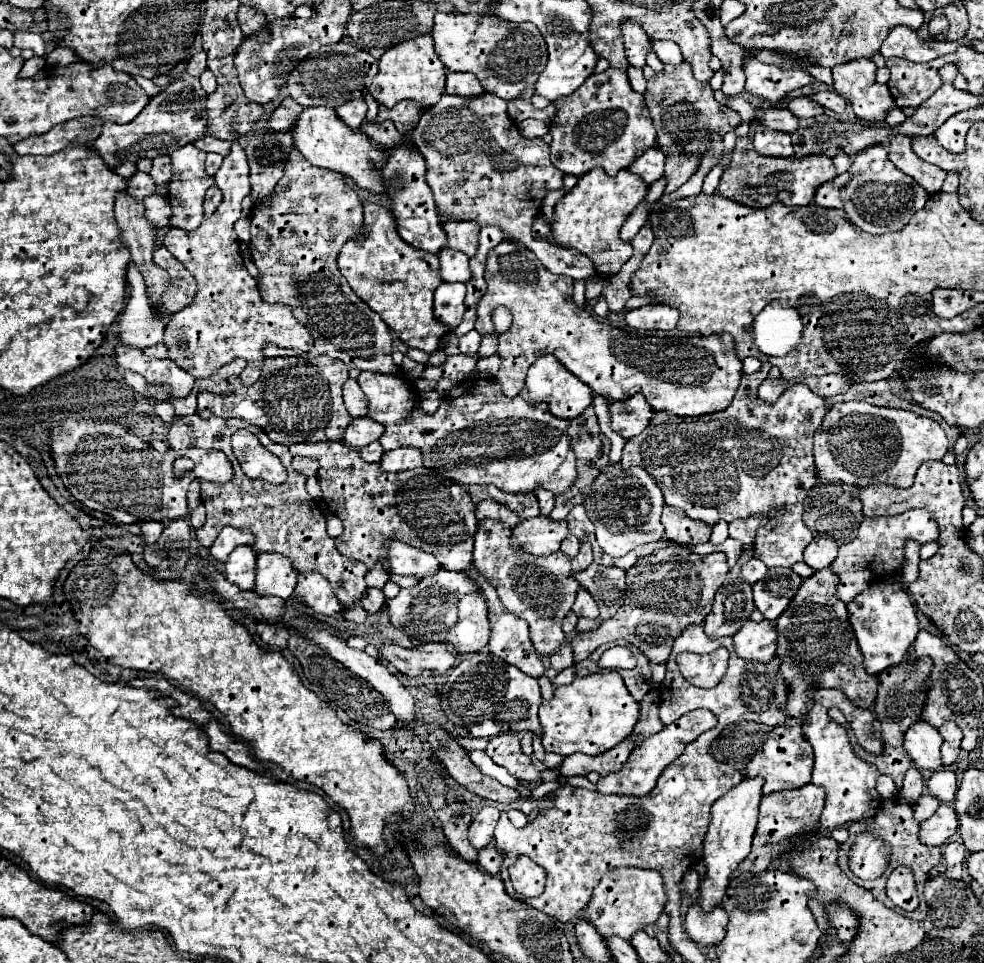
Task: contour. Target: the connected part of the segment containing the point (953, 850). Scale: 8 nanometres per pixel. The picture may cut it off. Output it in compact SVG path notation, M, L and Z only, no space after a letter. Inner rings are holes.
M949 841L945 847L943 847L943 859L947 861L947 865L955 865L955 863L963 863L965 859L965 847L963 843L959 841Z

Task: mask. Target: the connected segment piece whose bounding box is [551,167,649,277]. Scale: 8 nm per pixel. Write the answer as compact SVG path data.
M601 167L591 169L579 179L579 183L567 191L555 205L551 233L557 245L567 249L577 249L595 263L597 275L617 275L623 265L623 241L619 231L633 209L645 199L649 185L627 169L609 177Z

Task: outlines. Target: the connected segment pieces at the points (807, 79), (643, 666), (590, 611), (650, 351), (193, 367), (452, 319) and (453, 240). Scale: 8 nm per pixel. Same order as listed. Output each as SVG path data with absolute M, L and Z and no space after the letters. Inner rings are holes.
M747 53L745 65L743 65L747 75L745 91L769 103L779 103L787 97L787 93L811 83L811 75L807 75L801 69L803 59L795 59L791 55L785 55L785 59L791 59L791 63L795 63L791 71L779 71L777 67L759 63L757 59L751 59Z
M615 641L613 645L625 645L625 647L629 647L629 649L633 651L633 655L637 657L637 667L635 667L635 669L629 669L629 671L627 671L627 669L619 669L619 675L623 677L629 693L631 693L637 701L641 701L641 699L649 693L649 689L651 689L649 659L647 659L643 653L639 653L639 651L637 651L631 643L627 643L627 641Z
M579 589L579 593L577 593L573 611L575 611L577 617L599 617L599 607L597 607L597 603L595 603L593 597L591 597L587 591L583 591L583 589Z
M509 241L489 251L485 275L489 289L477 305L475 329L481 335L495 335L491 313L499 305L505 305L513 315L511 329L497 335L501 367L495 381L507 397L515 397L523 391L527 369L541 355L555 355L565 369L609 401L621 401L635 393L643 393L655 411L667 411L679 417L699 417L723 411L735 397L743 375L743 363L735 355L731 335L679 337L679 345L663 347L657 337L625 333L601 323L573 303L573 279L553 275L535 253Z
M237 141L231 145L231 153L223 159L223 165L215 175L215 183L223 191L221 207L217 207L217 211L209 219L205 219L199 229L183 231L171 227L163 239L163 245L185 265L187 271L193 273L199 287L195 303L167 321L163 343L169 349L167 357L177 365L179 355L185 355L185 371L197 379L209 377L217 373L225 363L243 357L245 361L249 361L245 371L241 373L243 385L253 385L261 377L265 343L275 343L299 353L309 353L315 341L307 327L303 327L293 317L291 307L271 305L263 301L257 291L257 281L247 273L239 255L239 239L233 223L241 217L241 201L249 195L251 187L247 157Z
M441 283L435 291L433 315L451 331L459 327L465 313L465 285L463 283Z
M441 219L441 225L449 237L447 247L455 251L463 251L465 255L473 257L479 247L479 225L473 221L461 219Z

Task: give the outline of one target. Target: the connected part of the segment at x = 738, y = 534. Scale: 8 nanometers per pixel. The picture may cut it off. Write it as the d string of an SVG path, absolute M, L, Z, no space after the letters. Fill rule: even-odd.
M755 517L755 519L735 519L733 523L729 523L729 535L741 543L753 543L755 539L755 531L759 527L759 523L763 523L763 519Z

